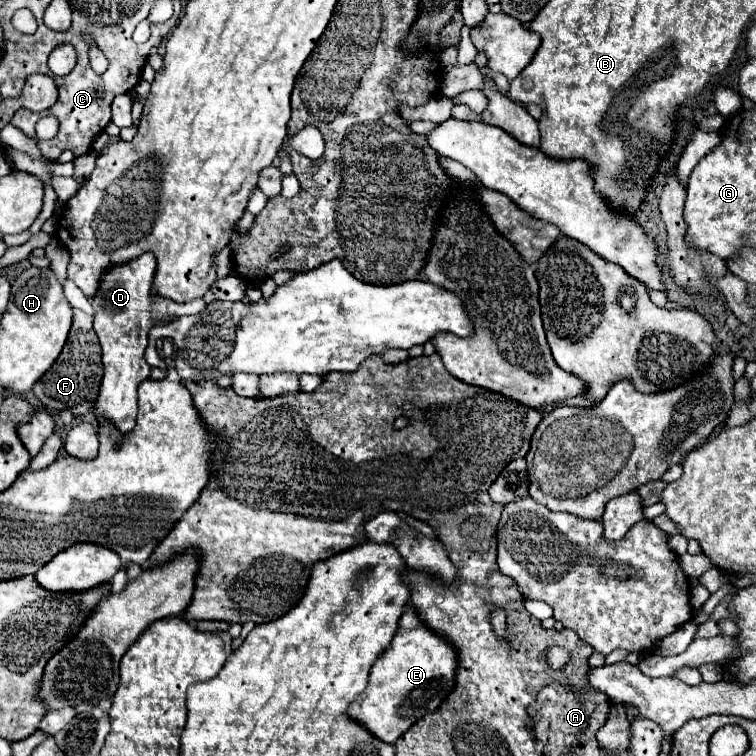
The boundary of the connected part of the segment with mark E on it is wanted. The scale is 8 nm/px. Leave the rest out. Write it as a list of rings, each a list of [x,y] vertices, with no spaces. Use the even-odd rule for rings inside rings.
[[[412,605],[406,607],[400,617],[398,631],[392,645],[370,669],[370,681],[366,691],[356,697],[350,705],[348,715],[360,721],[370,733],[386,743],[394,743],[402,733],[406,733],[418,719],[434,713],[442,701],[456,687],[458,673],[458,649],[452,641],[440,637],[426,625]]]

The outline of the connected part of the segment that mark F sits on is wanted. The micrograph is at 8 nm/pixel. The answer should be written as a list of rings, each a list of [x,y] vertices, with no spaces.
[[[72,309],[72,327],[68,341],[52,365],[52,369],[46,371],[46,375],[32,387],[34,395],[40,399],[40,403],[46,409],[58,409],[58,411],[72,411],[74,415],[86,415],[94,409],[94,401],[100,393],[100,383],[102,383],[102,351],[98,345],[98,337],[92,329],[92,317],[82,313],[80,309]]]

